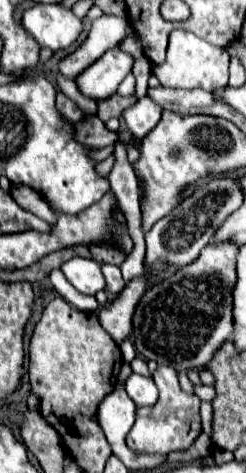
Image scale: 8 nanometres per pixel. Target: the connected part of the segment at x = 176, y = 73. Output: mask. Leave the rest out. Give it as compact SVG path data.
M177 29L170 34L165 62L153 66L153 76L165 88L201 88L207 92L217 92L227 84L229 78L229 54L227 50L211 46L191 32Z

